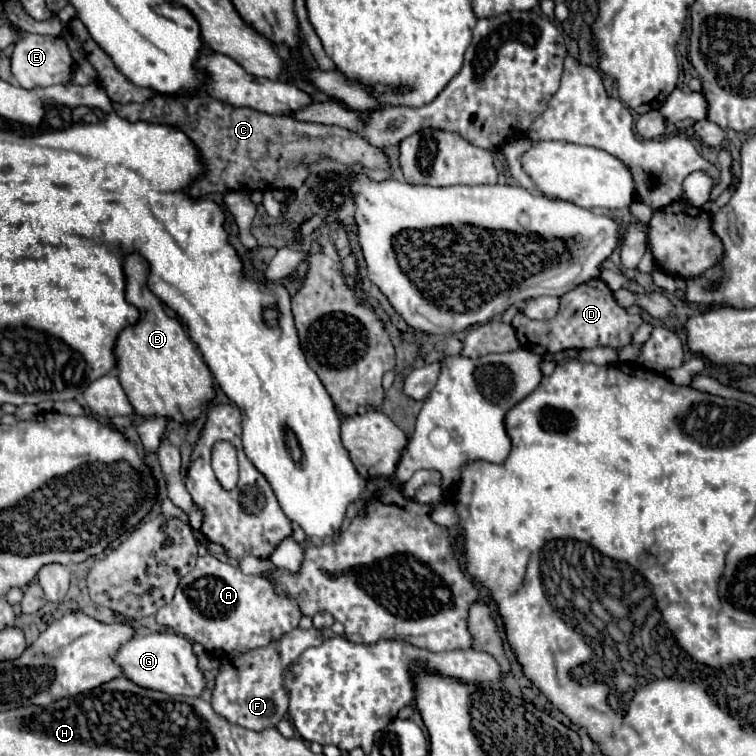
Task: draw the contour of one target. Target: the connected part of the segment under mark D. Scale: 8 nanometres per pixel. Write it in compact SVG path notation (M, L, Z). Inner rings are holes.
M594 277L562 295L560 311L552 321L528 319L522 311L518 311L512 319L512 327L516 331L520 347L528 347L532 351L540 349L540 353L556 353L560 349L592 349L598 345L622 349L632 341L632 335L640 325L642 317L628 315L626 309L616 303L612 289L600 277Z

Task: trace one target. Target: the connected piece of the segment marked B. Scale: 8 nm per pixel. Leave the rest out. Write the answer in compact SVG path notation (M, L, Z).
M128 253L122 267L126 275L126 301L134 305L142 317L138 323L124 327L114 343L120 385L136 413L190 423L200 415L202 403L214 399L212 373L182 323L168 317L160 299L148 289L148 261L140 253Z

